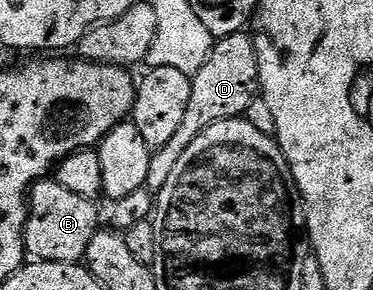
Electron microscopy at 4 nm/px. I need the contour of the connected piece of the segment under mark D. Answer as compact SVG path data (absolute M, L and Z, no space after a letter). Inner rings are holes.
M245 30L221 36L215 42L212 53L208 53L208 61L204 61L202 68L192 76L190 84L192 97L188 97L188 110L185 111L176 134L150 156L145 190L151 193L164 189L168 176L172 174L172 169L176 169L176 161L180 161L184 149L188 149L188 145L192 145L192 141L196 141L196 137L200 137L200 133L208 129L208 125L245 116L248 105L259 98L258 58L253 38Z

